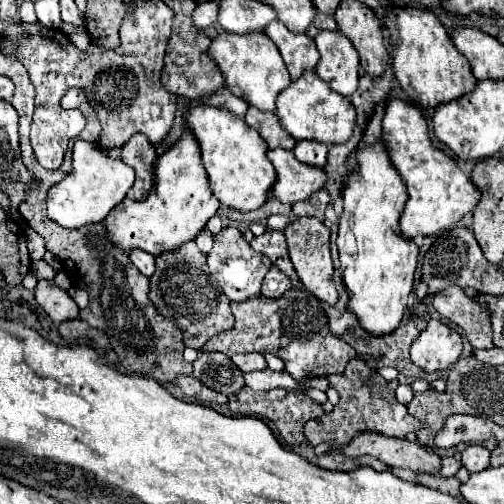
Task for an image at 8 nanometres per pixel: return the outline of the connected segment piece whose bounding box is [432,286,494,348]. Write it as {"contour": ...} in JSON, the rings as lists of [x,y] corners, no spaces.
{"contour":[[[444,288],[432,298],[432,306],[442,318],[458,324],[472,348],[492,348],[492,328],[488,312],[474,302],[462,288]]]}

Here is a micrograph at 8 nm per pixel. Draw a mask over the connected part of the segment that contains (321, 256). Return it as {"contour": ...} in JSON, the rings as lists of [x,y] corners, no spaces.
{"contour":[[[296,218],[292,220],[286,230],[284,230],[286,242],[288,242],[288,252],[290,252],[290,260],[294,264],[294,270],[300,278],[300,282],[314,294],[318,296],[322,302],[334,306],[338,302],[338,292],[332,280],[332,258],[330,258],[330,248],[328,248],[328,238],[330,238],[330,230],[326,228],[324,222],[320,222],[318,218]]]}

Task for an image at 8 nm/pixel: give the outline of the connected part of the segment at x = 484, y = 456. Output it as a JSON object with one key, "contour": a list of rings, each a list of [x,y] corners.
{"contour":[[[470,444],[462,452],[462,464],[468,468],[468,472],[482,472],[490,466],[490,450],[478,444]]]}

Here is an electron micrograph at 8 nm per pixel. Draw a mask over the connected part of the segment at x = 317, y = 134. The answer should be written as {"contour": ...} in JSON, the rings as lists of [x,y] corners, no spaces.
{"contour":[[[304,72],[298,80],[294,80],[284,92],[278,96],[276,116],[282,128],[296,140],[316,140],[324,144],[344,144],[350,140],[356,110],[348,98],[338,96],[330,90],[330,86],[316,76],[316,72]]]}

